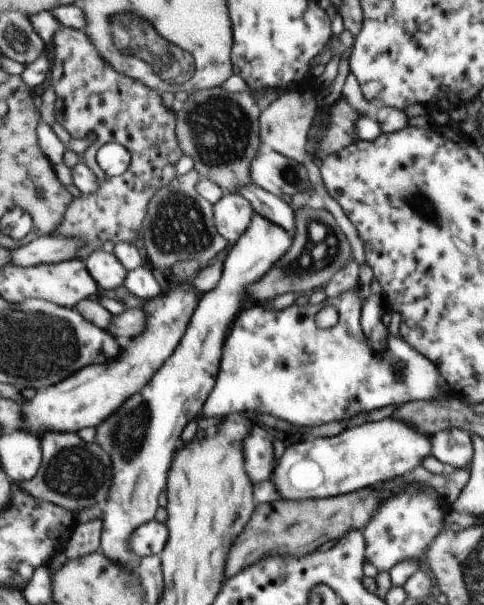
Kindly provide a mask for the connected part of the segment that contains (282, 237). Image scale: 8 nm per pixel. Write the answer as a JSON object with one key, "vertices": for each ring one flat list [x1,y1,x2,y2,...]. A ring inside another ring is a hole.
{"vertices":[[253,212,245,232,225,250,226,255,222,261,220,279,217,284,211,290,201,294,199,304,197,304,197,312,192,314,193,324,189,324,189,332,185,332,185,340,181,340,181,348,177,348,177,352,173,352,173,360,169,360,169,364,165,364,165,368,161,368,161,372,157,372,157,376,153,376,153,380,149,380,149,386,143,392,139,392,137,396,127,400,121,410,117,410,115,415,110,416,97,427,97,442,110,452,114,464,114,481,108,502,103,506,104,529,101,548,105,555,119,565,123,565,125,569,137,570,143,560,130,549,130,539,136,529,153,519,153,514,159,506,157,496,165,488,165,474,167,474,175,444,179,440,179,434,181,434,183,426,193,416,197,416,209,390,215,384,221,346,223,346,227,328,231,326,233,318,239,315,248,288,256,283,273,266,273,263,276,263,288,251,291,244,292,235,285,232,283,227]]}

